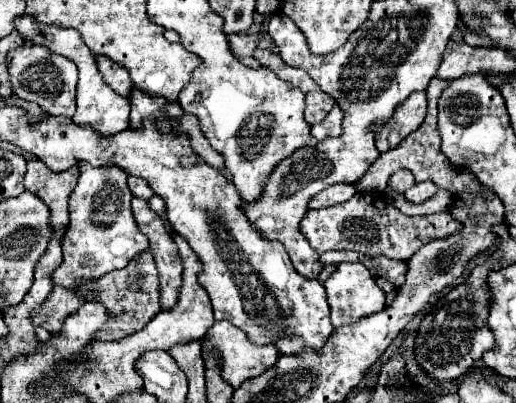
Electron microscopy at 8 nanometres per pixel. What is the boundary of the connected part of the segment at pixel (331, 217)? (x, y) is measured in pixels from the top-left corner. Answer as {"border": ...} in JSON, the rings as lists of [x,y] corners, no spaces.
{"border":[[[354,194],[348,202],[322,210],[308,210],[300,222],[300,230],[316,252],[354,250],[370,256],[388,256],[410,260],[424,244],[438,238],[448,238],[462,230],[462,224],[450,212],[436,212],[430,216],[406,216],[390,206],[382,194]]]}

